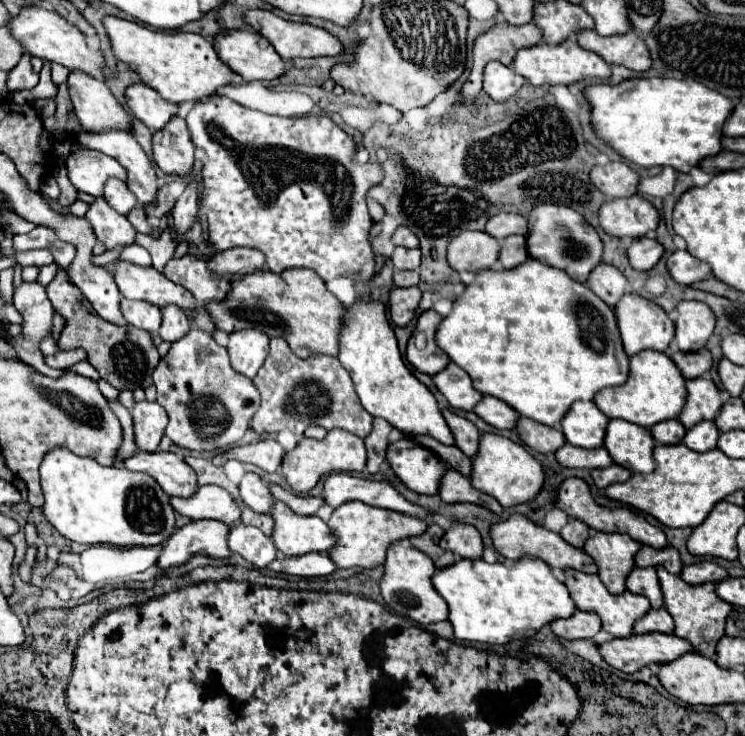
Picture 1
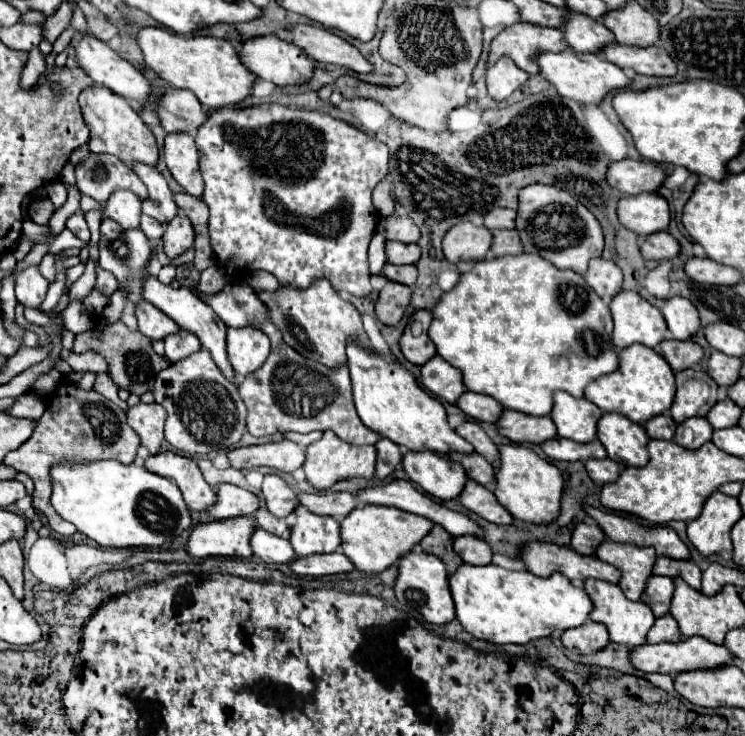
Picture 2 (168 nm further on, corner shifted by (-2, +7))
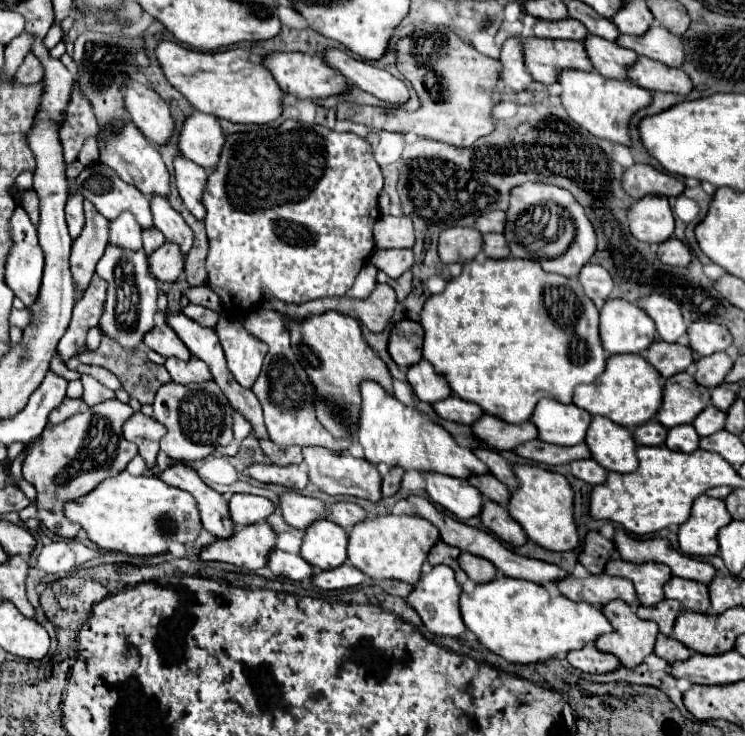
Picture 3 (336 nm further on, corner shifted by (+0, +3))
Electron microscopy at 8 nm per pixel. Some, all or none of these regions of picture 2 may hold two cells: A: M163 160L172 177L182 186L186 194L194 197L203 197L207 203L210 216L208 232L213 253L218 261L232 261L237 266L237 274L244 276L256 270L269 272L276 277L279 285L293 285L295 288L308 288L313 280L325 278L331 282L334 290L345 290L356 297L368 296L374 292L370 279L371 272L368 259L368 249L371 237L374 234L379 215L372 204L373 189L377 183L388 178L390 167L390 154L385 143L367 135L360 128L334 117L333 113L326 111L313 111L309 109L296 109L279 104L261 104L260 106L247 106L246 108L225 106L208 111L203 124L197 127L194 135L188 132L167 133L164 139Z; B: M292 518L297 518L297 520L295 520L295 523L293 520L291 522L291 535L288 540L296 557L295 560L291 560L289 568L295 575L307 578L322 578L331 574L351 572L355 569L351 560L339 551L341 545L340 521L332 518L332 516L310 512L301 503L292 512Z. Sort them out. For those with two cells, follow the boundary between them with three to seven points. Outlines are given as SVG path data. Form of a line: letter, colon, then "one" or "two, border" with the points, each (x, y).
A: two, border (194, 135), (193, 139), (198, 153), (200, 175), (203, 181), (202, 196)
B: two, border (338, 550), (317, 553), (296, 557)

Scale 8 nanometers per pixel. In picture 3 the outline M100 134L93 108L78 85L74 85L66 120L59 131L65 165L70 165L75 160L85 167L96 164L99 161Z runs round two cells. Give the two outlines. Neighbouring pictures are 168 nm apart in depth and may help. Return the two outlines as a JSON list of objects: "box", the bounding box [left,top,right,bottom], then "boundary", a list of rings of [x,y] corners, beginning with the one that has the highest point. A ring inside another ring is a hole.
[{"box":[59,85,100,165],"boundary":[[[74,85],[67,107],[66,120],[59,131],[65,165],[77,161],[77,155],[88,136],[99,137],[100,134],[93,108],[90,107],[89,101],[86,101],[78,85]]]},{"box":[77,136,99,167],"boundary":[[[88,136],[79,154],[77,155],[77,161],[85,167],[96,164],[99,161],[99,137]]]}]

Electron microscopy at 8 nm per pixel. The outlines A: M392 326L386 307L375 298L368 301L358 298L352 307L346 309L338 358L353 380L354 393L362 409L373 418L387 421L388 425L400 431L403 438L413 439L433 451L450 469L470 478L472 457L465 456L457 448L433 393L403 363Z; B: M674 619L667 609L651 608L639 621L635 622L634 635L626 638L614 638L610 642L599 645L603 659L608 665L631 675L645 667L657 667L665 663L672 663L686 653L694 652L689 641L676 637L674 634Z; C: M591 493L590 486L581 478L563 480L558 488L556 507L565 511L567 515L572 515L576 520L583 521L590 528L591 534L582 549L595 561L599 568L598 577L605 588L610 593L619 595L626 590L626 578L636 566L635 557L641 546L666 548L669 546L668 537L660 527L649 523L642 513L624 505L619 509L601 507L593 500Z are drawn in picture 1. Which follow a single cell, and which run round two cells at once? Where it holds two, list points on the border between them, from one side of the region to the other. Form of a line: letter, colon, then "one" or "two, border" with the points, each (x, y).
A: two, border (413, 439), (418, 435), (428, 435), (443, 444), (455, 445)
B: two, border (634, 634), (645, 634), (648, 632), (673, 634)
C: two, border (591, 531), (624, 532), (642, 544)

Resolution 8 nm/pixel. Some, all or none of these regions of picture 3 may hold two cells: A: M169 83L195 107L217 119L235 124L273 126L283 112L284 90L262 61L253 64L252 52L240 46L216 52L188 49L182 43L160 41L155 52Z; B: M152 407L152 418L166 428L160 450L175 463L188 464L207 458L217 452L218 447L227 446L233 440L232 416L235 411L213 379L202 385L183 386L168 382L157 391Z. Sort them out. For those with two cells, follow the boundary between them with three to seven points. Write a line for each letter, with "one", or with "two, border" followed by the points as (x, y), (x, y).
A: one
B: one

